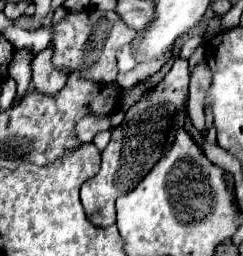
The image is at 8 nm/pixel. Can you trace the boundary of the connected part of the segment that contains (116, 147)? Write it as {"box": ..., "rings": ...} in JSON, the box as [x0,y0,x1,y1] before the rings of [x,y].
{"box":[81,58,189,228],"rings":[[[177,58],[169,74],[151,90],[151,94],[143,94],[143,98],[125,112],[123,122],[111,128],[111,142],[101,152],[101,170],[81,186],[85,214],[95,226],[105,228],[115,222],[115,200],[121,194],[131,192],[169,150],[167,140],[173,132],[173,120],[187,104],[189,73],[188,61]]]}

